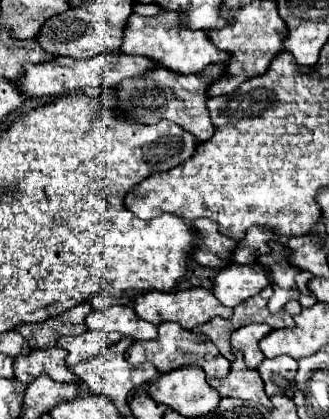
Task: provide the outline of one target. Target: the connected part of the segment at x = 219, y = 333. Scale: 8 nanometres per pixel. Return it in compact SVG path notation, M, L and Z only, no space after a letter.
M213 319L211 323L205 323L205 325L199 325L197 329L193 329L197 333L205 333L221 353L225 353L225 357L229 361L233 361L233 355L231 355L231 345L229 345L229 337L231 337L231 331L235 331L235 323L229 321L229 319Z

